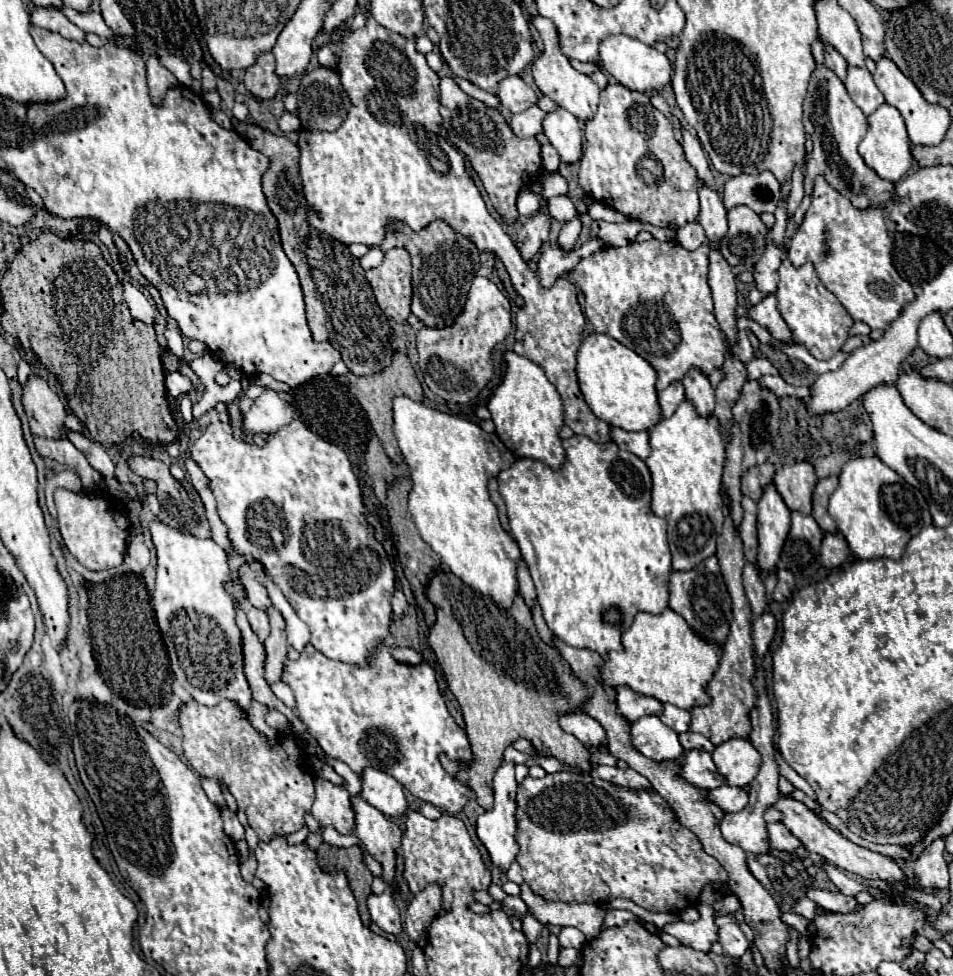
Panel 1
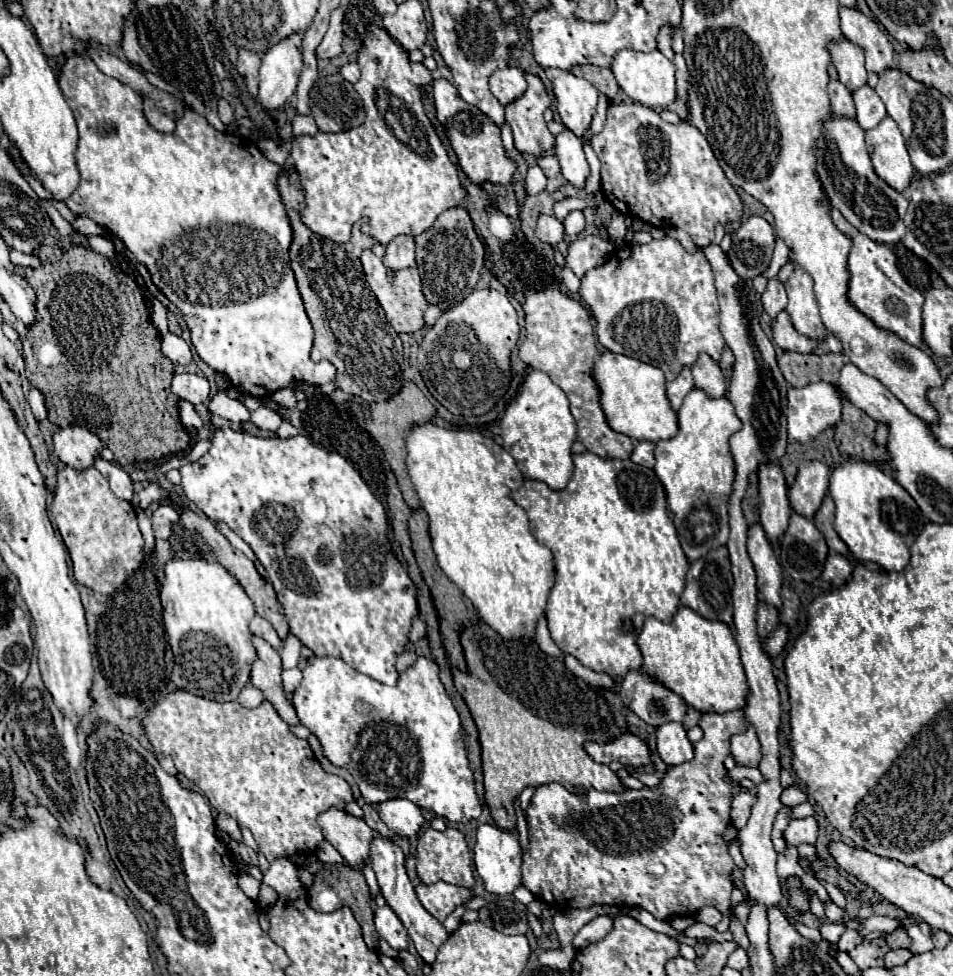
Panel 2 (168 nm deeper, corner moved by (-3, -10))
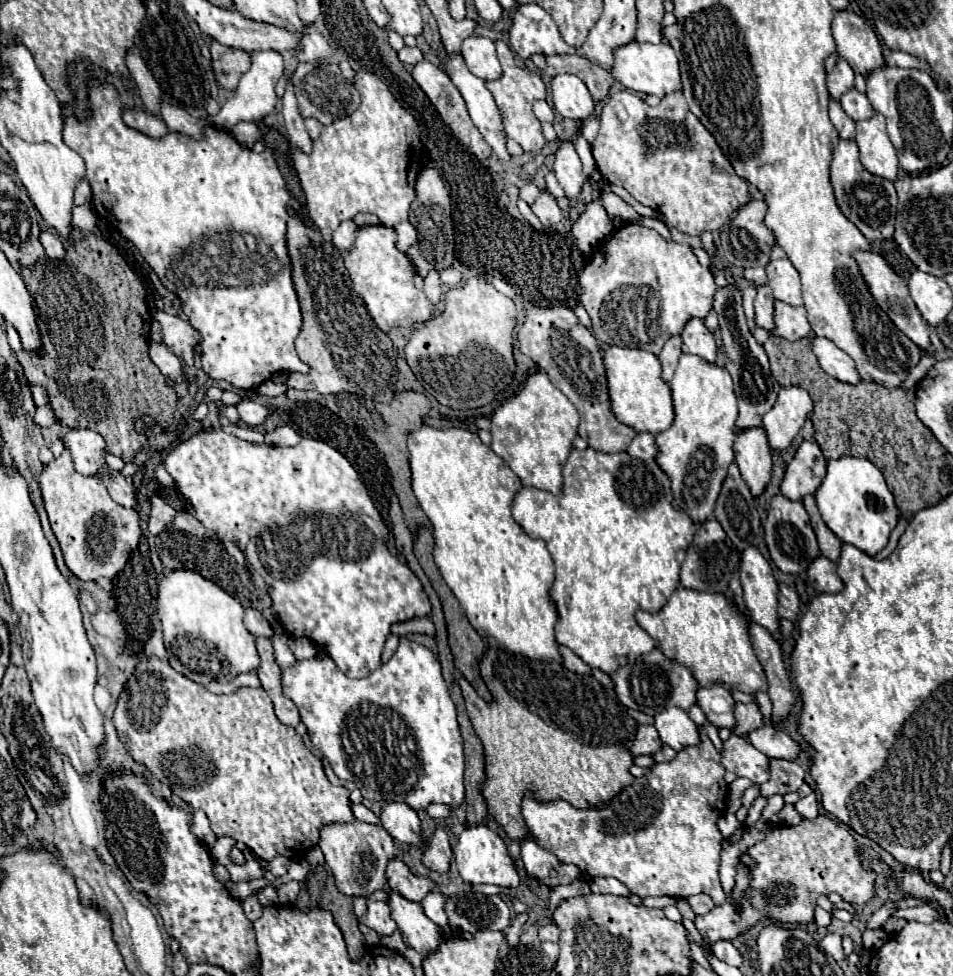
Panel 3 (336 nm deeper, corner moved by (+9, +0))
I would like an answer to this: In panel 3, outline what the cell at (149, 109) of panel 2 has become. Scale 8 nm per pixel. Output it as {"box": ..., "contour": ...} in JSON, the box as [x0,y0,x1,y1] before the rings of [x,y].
{"box":[123,107,169,137],"contour":[[[127,107],[123,111],[123,121],[129,127],[133,127],[133,129],[149,135],[149,137],[163,137],[169,131],[167,125],[161,121],[161,117],[155,117],[149,111],[137,111],[137,109]]]}

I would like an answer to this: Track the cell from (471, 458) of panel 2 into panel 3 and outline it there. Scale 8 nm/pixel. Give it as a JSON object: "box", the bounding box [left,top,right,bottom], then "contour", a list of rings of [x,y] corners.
{"box":[407,425,561,661],"contour":[[[421,425],[417,431],[409,433],[407,449],[413,493],[433,525],[435,565],[465,609],[469,623],[493,647],[505,647],[507,651],[529,659],[561,661],[553,635],[557,613],[549,599],[549,587],[555,579],[553,559],[545,549],[545,543],[541,539],[531,539],[511,515],[511,501],[521,487],[521,479],[489,445],[479,439],[477,433],[469,429],[435,429]]]}

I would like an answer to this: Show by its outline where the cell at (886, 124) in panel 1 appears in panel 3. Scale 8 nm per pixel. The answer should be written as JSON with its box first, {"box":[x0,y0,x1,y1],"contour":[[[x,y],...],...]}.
{"box":[855,113,899,181],"contour":[[[875,113],[869,119],[857,121],[857,137],[855,137],[861,153],[861,165],[883,179],[895,181],[899,171],[899,161],[895,147],[891,145],[885,129],[885,117]]]}

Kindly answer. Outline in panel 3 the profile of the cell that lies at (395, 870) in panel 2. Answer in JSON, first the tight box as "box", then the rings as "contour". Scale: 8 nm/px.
{"box":[387,889,441,957],"contour":[[[391,889],[387,903],[391,907],[391,919],[397,923],[407,945],[427,957],[441,941],[441,927],[425,915],[419,903],[413,903]]]}

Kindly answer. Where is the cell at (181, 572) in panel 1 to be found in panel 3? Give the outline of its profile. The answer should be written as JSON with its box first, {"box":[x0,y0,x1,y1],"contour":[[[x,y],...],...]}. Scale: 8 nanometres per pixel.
{"box":[157,569,259,685],"contour":[[[173,569],[163,575],[159,583],[157,613],[169,663],[187,679],[205,685],[209,681],[231,681],[239,673],[257,669],[259,655],[255,637],[243,625],[241,603],[197,571]]]}

